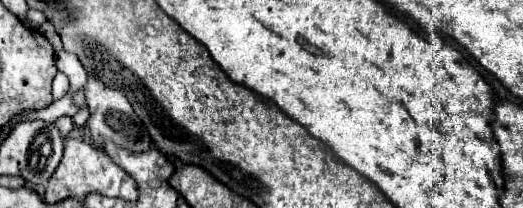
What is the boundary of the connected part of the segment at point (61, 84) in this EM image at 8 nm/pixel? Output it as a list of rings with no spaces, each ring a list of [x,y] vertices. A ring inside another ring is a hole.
[[[57,72],[55,80],[53,80],[53,98],[59,100],[63,94],[67,94],[67,90],[69,90],[69,80],[67,80],[67,76],[65,76],[63,72]]]

